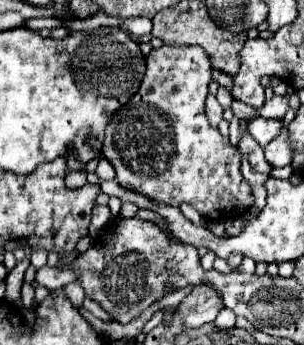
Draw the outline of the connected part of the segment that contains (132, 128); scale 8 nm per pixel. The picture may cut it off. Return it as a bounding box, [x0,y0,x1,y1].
[102,45,254,219]

